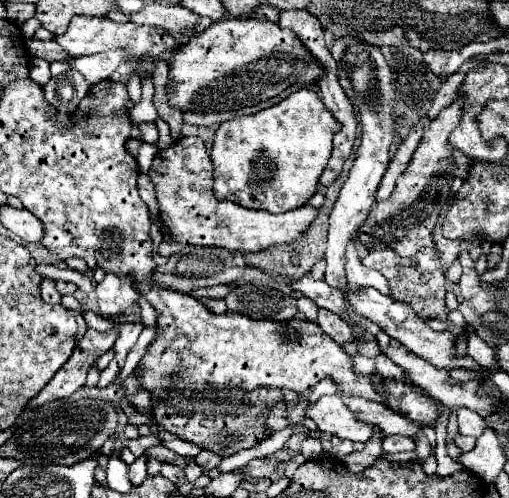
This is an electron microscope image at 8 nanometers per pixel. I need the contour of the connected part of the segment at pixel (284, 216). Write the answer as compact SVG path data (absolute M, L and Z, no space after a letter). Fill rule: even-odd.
M182 137L170 147L158 151L148 177L156 187L160 203L160 229L164 239L158 253L164 257L174 255L186 245L226 247L230 251L262 251L272 245L292 243L292 239L298 239L298 235L308 229L308 223L316 217L316 209L310 205L274 215L268 211L238 207L238 203L228 199L218 199L212 191L214 181L208 149L200 137Z

